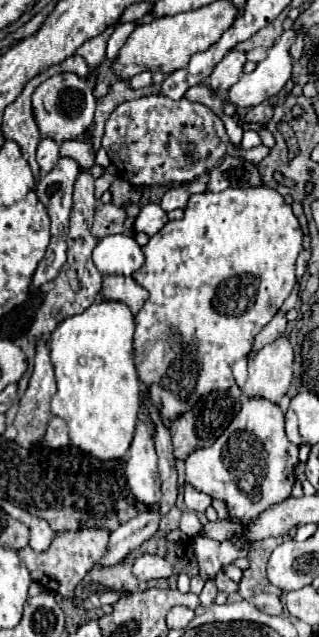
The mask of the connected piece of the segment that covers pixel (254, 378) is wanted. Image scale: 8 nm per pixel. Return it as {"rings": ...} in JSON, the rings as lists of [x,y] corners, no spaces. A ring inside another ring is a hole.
{"rings":[[[289,337],[265,345],[249,361],[249,379],[243,385],[243,397],[265,397],[277,403],[293,379],[293,345]]]}

